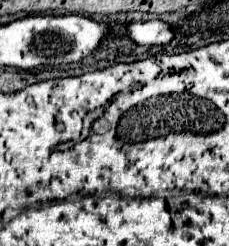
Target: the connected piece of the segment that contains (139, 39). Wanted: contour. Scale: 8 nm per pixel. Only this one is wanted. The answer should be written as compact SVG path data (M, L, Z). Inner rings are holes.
M146 20L146 22L130 22L126 26L126 34L136 44L156 46L168 44L172 40L172 28L162 20Z

